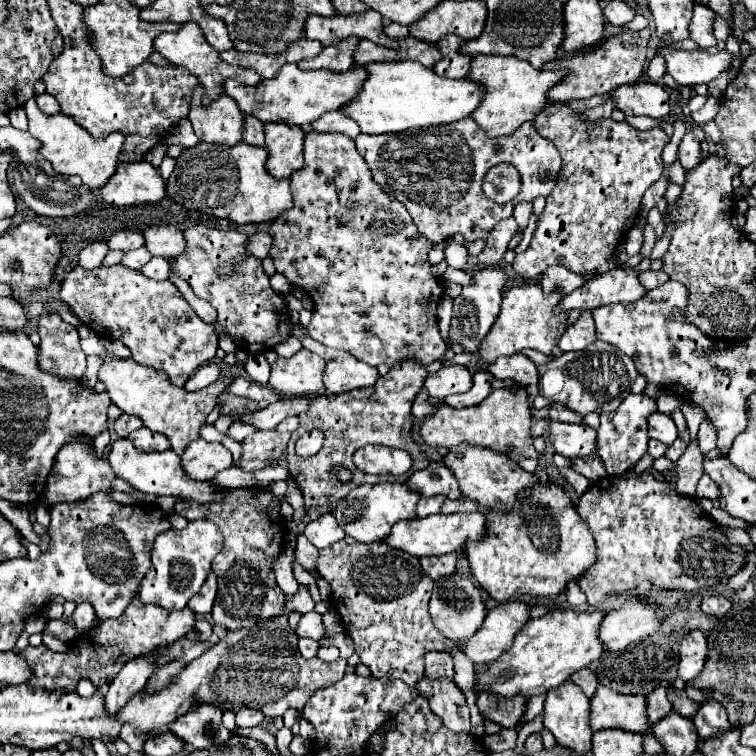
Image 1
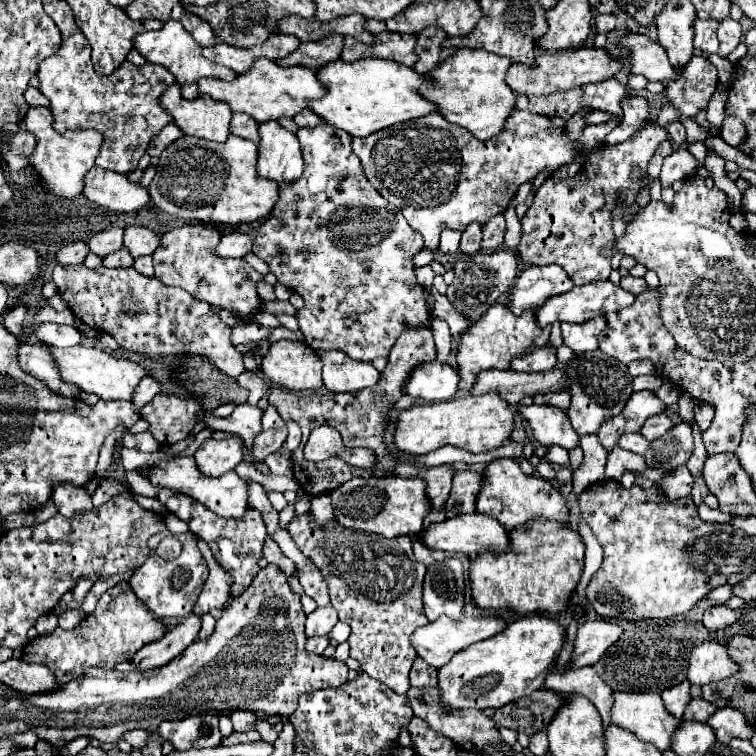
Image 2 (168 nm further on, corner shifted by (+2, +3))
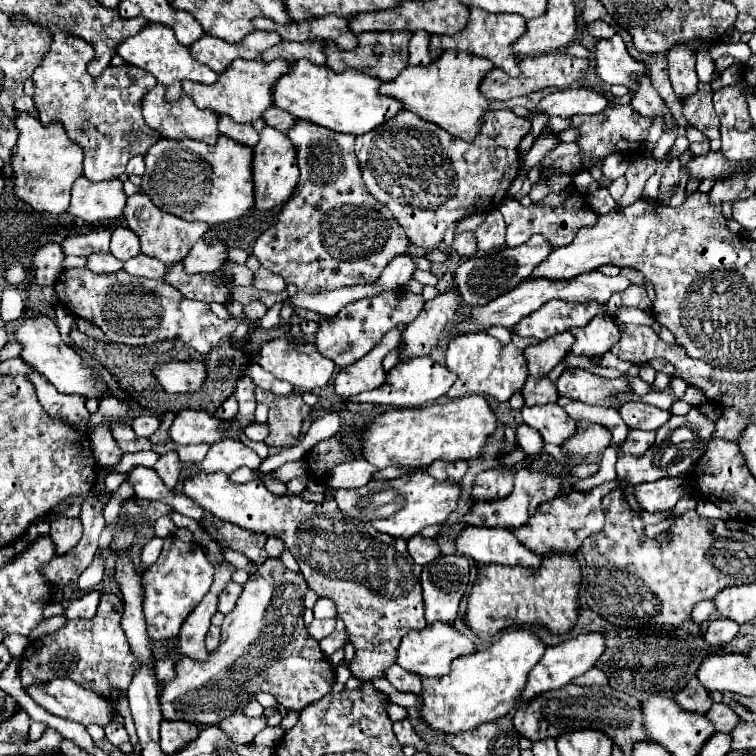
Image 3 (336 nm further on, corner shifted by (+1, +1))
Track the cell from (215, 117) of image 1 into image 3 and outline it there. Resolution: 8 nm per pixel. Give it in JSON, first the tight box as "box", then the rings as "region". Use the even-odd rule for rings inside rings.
{"box":[141,83,219,143],"region":[[[159,83],[143,97],[141,101],[141,109],[143,109],[143,119],[147,123],[147,127],[151,127],[153,131],[157,131],[161,137],[169,137],[173,141],[181,141],[181,139],[197,139],[197,141],[205,141],[205,143],[217,143],[219,131],[217,131],[217,121],[219,115],[215,111],[209,109],[197,109],[193,99],[189,99],[189,95],[181,95],[177,101],[167,103],[165,101],[165,87],[161,87]]]}

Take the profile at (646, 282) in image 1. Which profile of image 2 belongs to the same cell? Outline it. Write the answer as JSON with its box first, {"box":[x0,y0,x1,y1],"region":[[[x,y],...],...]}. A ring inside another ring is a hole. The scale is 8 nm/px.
{"box":[620,275,648,295],"region":[[[632,275],[622,277],[620,285],[622,285],[626,291],[634,293],[634,295],[640,295],[642,291],[646,291],[646,289],[648,289],[648,285],[646,285],[646,279],[644,279],[644,277],[632,277]]]}

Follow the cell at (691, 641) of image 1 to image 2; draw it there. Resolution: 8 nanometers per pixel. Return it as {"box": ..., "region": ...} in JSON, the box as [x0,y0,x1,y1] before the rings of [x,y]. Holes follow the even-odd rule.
{"box":[688,641,738,685],"region":[[[704,641],[692,649],[688,665],[688,681],[694,685],[706,685],[722,681],[738,671],[738,665],[728,657],[726,647],[716,641]]]}

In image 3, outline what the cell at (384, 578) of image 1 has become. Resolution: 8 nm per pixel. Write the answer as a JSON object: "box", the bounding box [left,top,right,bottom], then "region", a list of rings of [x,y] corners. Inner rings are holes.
{"box":[183,471,427,681],"region":[[[221,471],[213,475],[199,473],[187,479],[183,489],[187,497],[199,503],[205,511],[213,513],[217,519],[235,523],[241,529],[253,533],[277,537],[285,543],[285,547],[297,559],[299,571],[303,573],[307,585],[317,593],[317,597],[331,599],[337,605],[339,619],[345,621],[345,627],[349,629],[351,635],[351,643],[355,647],[355,659],[351,663],[351,671],[355,677],[361,677],[363,681],[383,677],[385,669],[393,665],[397,659],[397,647],[401,637],[409,631],[419,631],[427,625],[423,617],[423,595],[419,583],[421,565],[415,565],[411,561],[411,555],[407,553],[407,541],[393,539],[385,533],[379,533],[375,527],[369,527],[357,519],[349,519],[349,515],[345,515],[333,499],[313,503],[305,501],[299,495],[295,497],[275,495],[263,485],[263,481],[249,481],[243,485],[235,485],[229,481],[227,475],[221,475]]]}

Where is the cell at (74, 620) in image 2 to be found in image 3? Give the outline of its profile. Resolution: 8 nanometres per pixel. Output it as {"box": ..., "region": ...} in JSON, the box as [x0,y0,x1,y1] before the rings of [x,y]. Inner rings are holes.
{"box":[65,591,103,619],"region":[[[89,591],[83,597],[73,599],[65,609],[65,617],[67,619],[91,619],[91,617],[95,617],[101,595],[103,595],[101,591]]]}

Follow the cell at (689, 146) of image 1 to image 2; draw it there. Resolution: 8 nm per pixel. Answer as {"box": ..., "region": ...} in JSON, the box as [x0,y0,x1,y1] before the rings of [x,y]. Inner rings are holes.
{"box":[666,121,686,145],"region":[[[674,121],[674,123],[670,123],[670,125],[666,127],[666,131],[670,133],[670,139],[672,139],[672,143],[676,143],[676,145],[682,145],[682,143],[686,143],[686,129],[682,127],[682,123],[680,123],[680,121]]]}

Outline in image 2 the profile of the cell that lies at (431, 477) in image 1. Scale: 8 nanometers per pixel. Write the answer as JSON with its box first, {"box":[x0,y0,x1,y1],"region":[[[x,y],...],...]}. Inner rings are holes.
{"box":[446,471,482,513],"region":[[[456,471],[456,477],[452,481],[452,491],[450,491],[450,497],[446,501],[446,509],[450,513],[474,513],[480,483],[482,483],[480,473]]]}

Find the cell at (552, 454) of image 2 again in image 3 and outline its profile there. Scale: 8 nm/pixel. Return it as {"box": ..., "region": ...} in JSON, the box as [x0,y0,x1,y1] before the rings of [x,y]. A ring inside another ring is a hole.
{"box":[515,423,543,455],"region":[[[517,423],[517,429],[515,429],[515,435],[517,435],[517,443],[519,447],[533,455],[533,453],[539,453],[543,449],[543,439],[541,435],[537,435],[537,431],[533,431],[533,427],[529,427],[527,423]]]}

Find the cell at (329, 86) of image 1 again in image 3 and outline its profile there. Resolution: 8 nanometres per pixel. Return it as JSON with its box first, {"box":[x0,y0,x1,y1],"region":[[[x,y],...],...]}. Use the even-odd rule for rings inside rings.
{"box":[183,59,289,123],"region":[[[235,59],[231,67],[227,67],[213,85],[185,81],[183,91],[201,109],[211,109],[217,115],[229,115],[237,123],[253,123],[263,115],[267,107],[273,105],[273,83],[287,71],[287,67],[289,63],[285,59],[273,59],[271,63],[263,63],[259,59],[255,61]]]}

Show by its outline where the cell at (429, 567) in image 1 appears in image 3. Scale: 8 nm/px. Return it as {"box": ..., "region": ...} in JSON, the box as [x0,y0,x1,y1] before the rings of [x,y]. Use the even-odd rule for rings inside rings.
{"box":[407,535,439,565],"region":[[[413,535],[413,537],[407,541],[407,551],[409,551],[409,555],[413,557],[413,561],[419,563],[419,565],[431,563],[433,559],[439,557],[437,539],[425,539],[425,537],[421,537],[421,535]]]}

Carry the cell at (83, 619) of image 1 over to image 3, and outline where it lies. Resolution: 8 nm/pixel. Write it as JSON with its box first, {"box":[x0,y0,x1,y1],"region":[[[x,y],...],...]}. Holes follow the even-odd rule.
{"box":[141,537,163,567],"region":[[[153,537],[153,539],[143,547],[143,551],[141,551],[141,565],[143,565],[143,567],[153,565],[153,561],[159,557],[161,549],[163,549],[163,539],[161,539],[161,537]]]}

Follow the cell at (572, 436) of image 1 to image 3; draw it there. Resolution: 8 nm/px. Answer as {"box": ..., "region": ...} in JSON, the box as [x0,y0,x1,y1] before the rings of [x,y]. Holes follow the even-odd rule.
{"box":[521,403,577,445],"region":[[[555,403],[537,407],[525,405],[521,409],[521,415],[529,427],[537,429],[541,437],[553,445],[563,445],[565,439],[569,439],[577,429],[573,419],[569,419],[569,415],[565,415],[565,411]]]}

